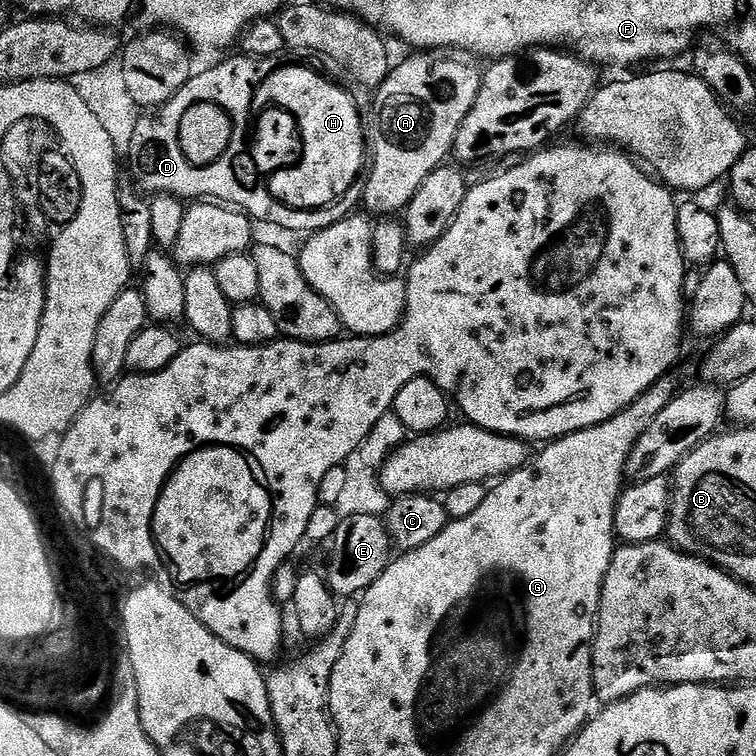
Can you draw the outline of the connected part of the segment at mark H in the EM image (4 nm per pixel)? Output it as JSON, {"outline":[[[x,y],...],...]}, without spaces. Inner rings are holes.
{"outline":[[[304,66],[277,67],[255,94],[253,107],[277,105],[294,115],[302,137],[302,153],[296,164],[275,171],[267,181],[271,196],[287,208],[312,211],[325,208],[347,195],[366,164],[366,130],[353,98],[336,83]]]}

